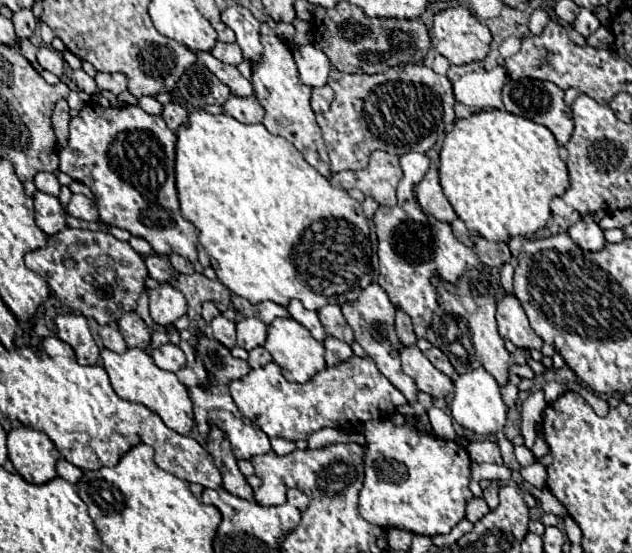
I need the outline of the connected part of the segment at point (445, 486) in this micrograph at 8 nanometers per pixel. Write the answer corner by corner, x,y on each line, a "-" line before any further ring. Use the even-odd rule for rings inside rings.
407,417
403,425
393,425
387,419
367,421
361,433
367,445
365,445
365,481
363,489
359,491
359,511
369,523
381,529
405,527
411,533
435,537
449,533
465,517
465,505
473,495
469,491
471,459
463,445
419,431
415,427
413,417

